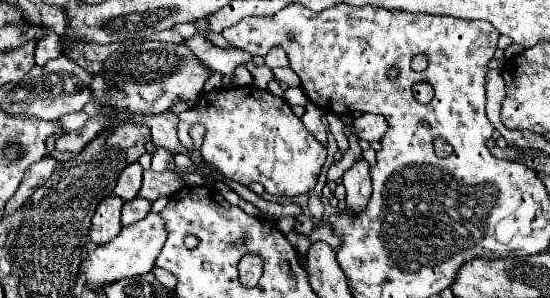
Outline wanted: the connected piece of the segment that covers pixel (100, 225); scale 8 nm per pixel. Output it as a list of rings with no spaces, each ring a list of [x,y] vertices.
[[[116,195],[100,201],[100,205],[92,217],[92,227],[90,227],[90,239],[96,245],[108,243],[112,237],[116,237],[122,231],[122,223],[120,223],[122,205],[124,205],[124,201]]]

